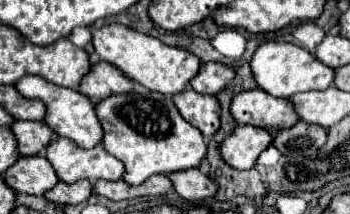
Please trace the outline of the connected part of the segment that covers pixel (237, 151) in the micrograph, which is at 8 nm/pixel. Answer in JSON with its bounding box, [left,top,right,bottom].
[220,124,274,170]

